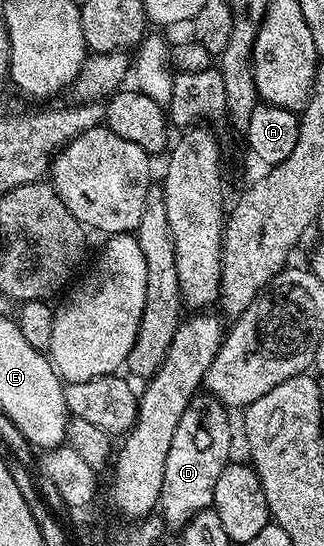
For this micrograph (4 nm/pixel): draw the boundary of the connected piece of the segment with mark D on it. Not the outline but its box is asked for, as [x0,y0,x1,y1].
[158,394,232,530]

